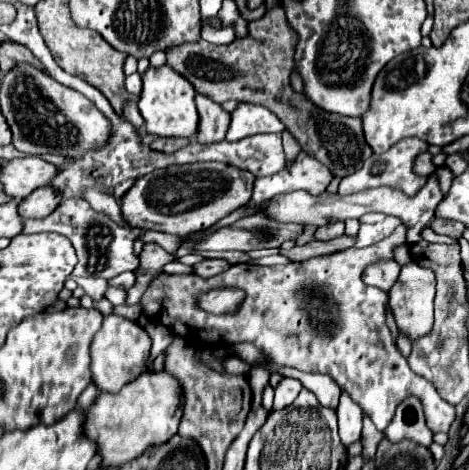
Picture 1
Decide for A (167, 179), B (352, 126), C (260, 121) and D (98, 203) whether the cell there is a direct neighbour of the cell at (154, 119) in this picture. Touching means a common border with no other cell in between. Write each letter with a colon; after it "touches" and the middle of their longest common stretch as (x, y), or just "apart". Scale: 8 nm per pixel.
A: apart
B: touches (182, 75)
C: apart
D: apart

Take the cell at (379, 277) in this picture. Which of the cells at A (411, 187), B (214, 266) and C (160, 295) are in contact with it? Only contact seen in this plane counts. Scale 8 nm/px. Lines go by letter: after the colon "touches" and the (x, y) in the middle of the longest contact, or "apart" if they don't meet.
A: apart
B: apart
C: touches (370, 284)

